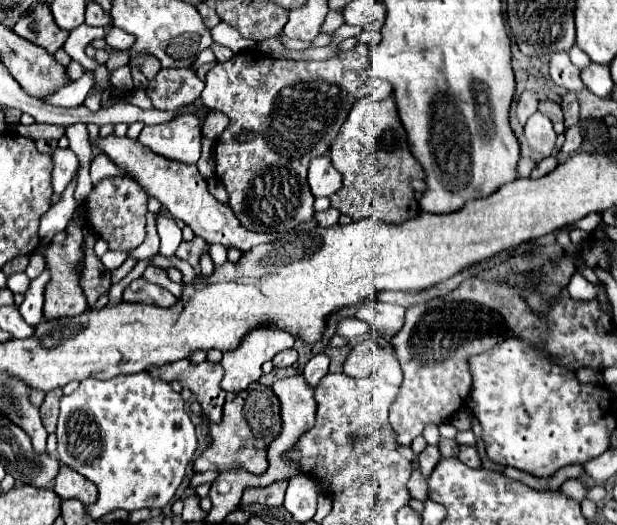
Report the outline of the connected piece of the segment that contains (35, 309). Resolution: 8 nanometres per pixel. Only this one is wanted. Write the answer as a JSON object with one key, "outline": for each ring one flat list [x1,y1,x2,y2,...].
{"outline":[[45,269,33,283,29,285,25,293,25,301,19,305,19,313,29,325,37,325,43,321,43,291,49,281,49,271]]}

